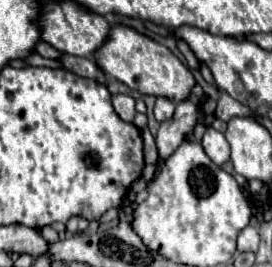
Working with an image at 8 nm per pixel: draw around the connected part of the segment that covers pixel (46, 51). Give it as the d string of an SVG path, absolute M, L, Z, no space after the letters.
M39 42L39 44L35 44L35 52L37 54L41 54L43 58L53 58L53 60L59 60L61 58L61 52L59 50L55 50L55 48L51 48L47 42Z

